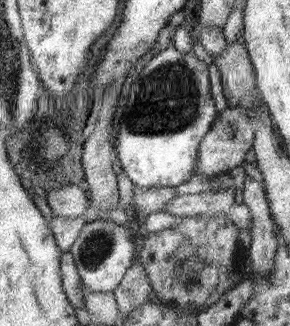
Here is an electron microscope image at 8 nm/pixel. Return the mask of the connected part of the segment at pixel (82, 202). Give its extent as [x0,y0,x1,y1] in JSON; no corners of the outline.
[46,185,91,218]

